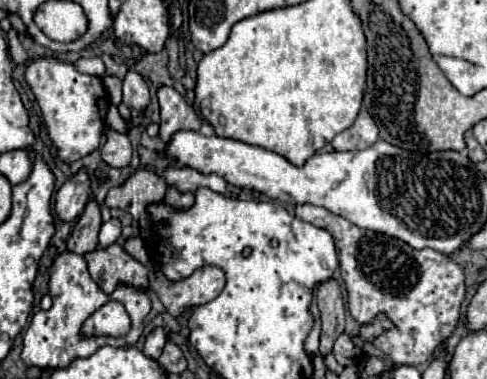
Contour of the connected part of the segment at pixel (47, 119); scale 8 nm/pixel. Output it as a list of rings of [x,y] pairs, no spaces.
[[[43,56],[27,64],[25,82],[35,94],[35,100],[43,114],[45,130],[57,150],[59,160],[71,164],[91,154],[99,146],[109,108],[109,94],[103,88],[99,76],[79,72],[73,62],[65,62],[55,56]]]

